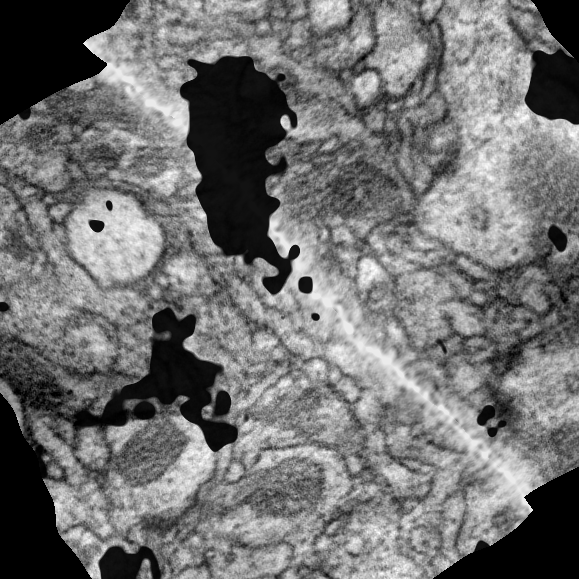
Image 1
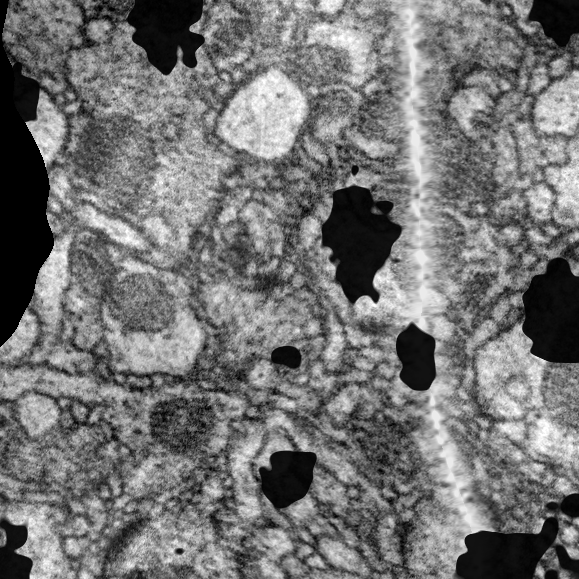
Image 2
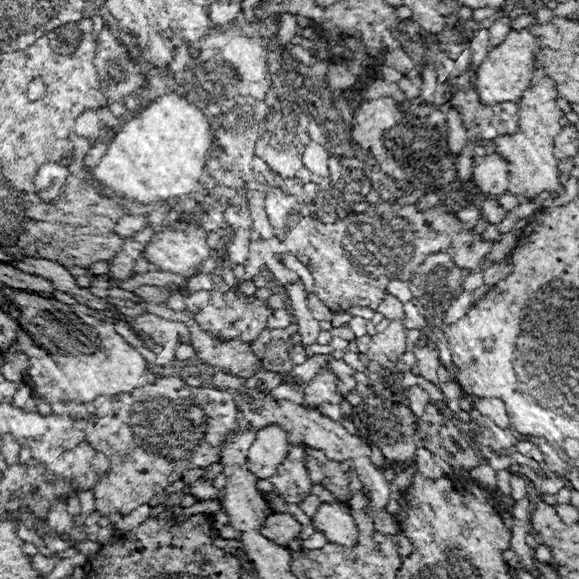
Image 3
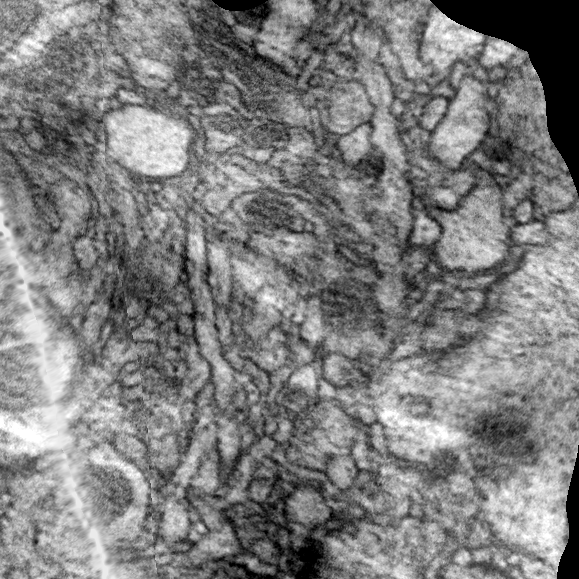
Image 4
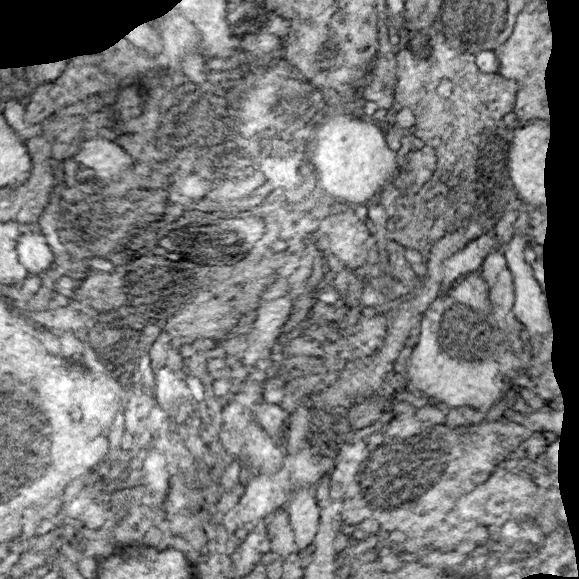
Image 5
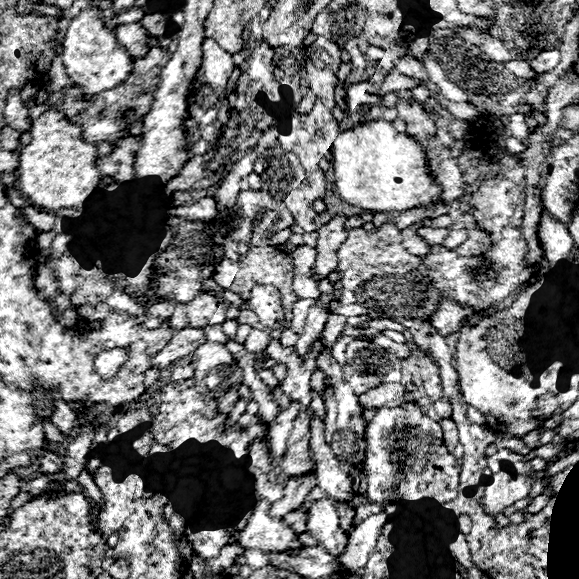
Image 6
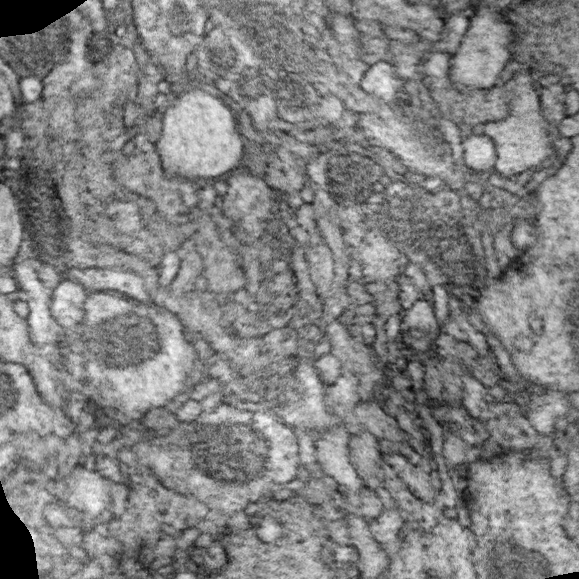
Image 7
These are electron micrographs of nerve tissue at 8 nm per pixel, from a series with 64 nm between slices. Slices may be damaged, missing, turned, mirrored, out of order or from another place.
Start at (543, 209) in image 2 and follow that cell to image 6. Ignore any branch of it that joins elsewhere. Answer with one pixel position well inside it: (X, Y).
(116, 165)

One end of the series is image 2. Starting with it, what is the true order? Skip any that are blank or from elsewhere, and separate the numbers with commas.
2, 3, 5, 7, 1, 4, 6

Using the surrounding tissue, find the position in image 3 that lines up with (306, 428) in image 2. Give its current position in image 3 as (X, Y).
(296, 411)

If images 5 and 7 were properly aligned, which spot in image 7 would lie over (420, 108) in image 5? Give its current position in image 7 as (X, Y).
(115, 112)

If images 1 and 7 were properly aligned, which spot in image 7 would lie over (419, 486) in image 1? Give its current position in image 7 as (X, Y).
(368, 506)

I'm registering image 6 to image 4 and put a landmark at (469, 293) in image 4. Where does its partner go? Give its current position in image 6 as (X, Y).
(53, 235)

